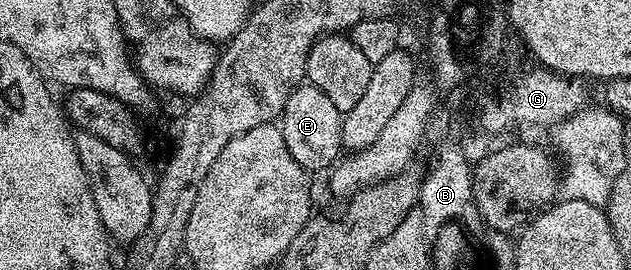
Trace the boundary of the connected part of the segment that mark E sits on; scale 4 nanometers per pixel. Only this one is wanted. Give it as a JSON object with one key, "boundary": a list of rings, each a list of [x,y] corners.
{"boundary":[[[308,84],[294,88],[281,112],[279,125],[291,156],[295,156],[295,164],[299,164],[307,172],[328,171],[343,154],[342,117],[339,108],[335,108],[335,104],[331,104],[331,99],[324,92],[319,92],[319,88]]]}

